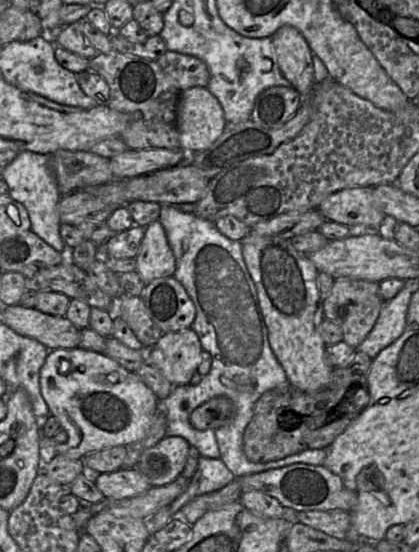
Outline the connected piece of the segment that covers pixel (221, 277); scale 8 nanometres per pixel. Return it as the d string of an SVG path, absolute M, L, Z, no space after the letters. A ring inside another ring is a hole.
M171 204L160 205L158 220L165 230L176 261L173 276L182 284L196 307L196 318L191 328L198 335L202 349L212 356L210 370L198 384L174 386L165 399L159 400L158 412L164 412L167 417L166 436L181 436L196 447L201 456L220 458L236 478L295 463L323 465L326 448L304 450L265 463L254 463L246 457L243 436L257 400L268 390L287 390L291 385L270 347L268 329L255 283L244 262L241 241L231 240L221 234L212 221L179 211ZM217 396L232 400L233 416L215 430L194 428L190 423L193 410Z

